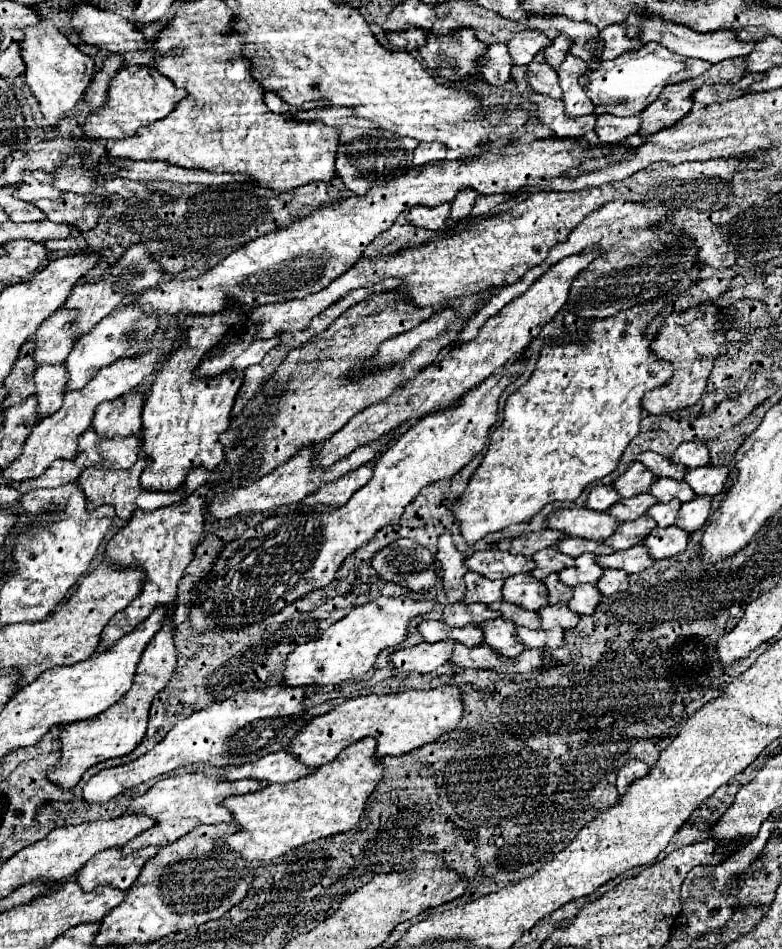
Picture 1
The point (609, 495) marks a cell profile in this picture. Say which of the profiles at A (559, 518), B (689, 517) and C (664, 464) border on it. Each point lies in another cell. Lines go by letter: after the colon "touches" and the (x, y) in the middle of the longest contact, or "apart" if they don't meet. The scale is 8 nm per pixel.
A: touches (595, 510)
B: apart
C: apart

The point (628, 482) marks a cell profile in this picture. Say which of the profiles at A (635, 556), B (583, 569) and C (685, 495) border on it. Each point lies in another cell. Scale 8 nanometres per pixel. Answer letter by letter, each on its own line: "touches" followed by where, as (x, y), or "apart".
A: apart
B: apart
C: touches (651, 485)

